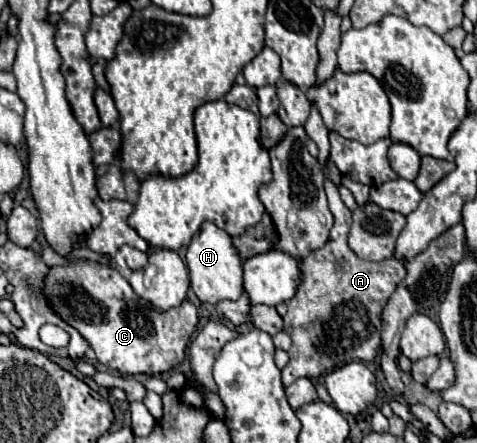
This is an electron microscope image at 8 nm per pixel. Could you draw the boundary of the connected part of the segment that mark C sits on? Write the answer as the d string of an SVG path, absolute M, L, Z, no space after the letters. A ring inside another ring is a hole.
M66 259L64 265L50 267L48 277L44 277L44 297L52 307L52 311L60 315L62 321L72 325L90 343L98 361L102 365L116 369L120 375L140 375L140 373L156 375L156 373L170 371L184 359L190 335L198 325L196 307L188 299L182 301L184 305L172 307L168 311L156 309L152 303L138 297L130 287L130 283L116 269L102 265L98 261Z

